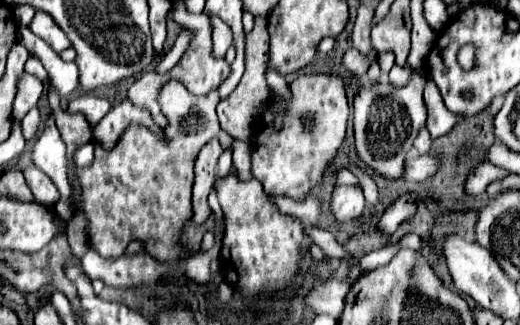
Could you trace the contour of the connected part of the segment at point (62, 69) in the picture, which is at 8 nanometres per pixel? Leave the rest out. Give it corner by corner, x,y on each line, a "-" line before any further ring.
28,27
18,29
18,41
24,43
24,47
42,61
42,65
46,67
46,71
50,75
50,85
60,93
60,97
70,95
78,89
78,67
76,67
76,63
62,61
60,55
56,51
52,51
52,47
48,47
48,43
44,43

